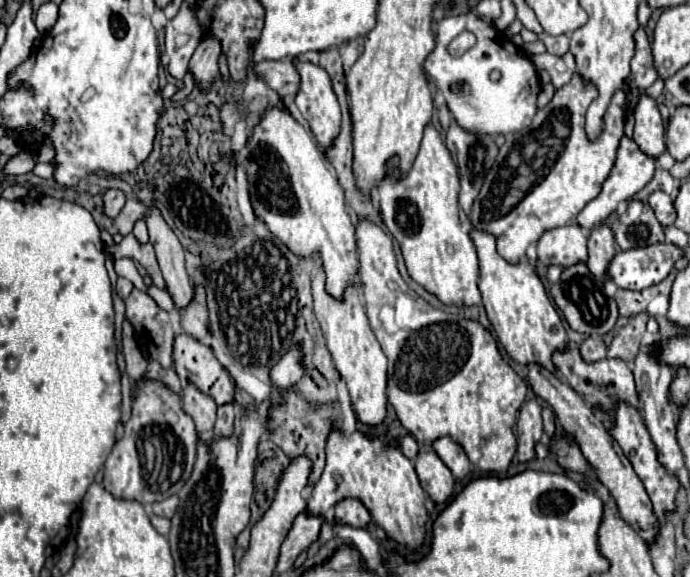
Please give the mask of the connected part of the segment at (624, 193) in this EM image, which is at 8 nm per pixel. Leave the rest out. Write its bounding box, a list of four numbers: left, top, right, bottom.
[575,136,655,230]

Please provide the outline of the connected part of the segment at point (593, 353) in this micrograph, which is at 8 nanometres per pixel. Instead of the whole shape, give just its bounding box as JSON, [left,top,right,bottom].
[581,336,607,362]

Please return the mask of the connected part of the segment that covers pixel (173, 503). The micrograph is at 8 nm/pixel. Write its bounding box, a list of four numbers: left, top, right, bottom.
[153,496,179,518]

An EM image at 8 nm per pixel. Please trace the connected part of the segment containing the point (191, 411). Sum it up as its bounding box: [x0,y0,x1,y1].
[183,384,217,446]

